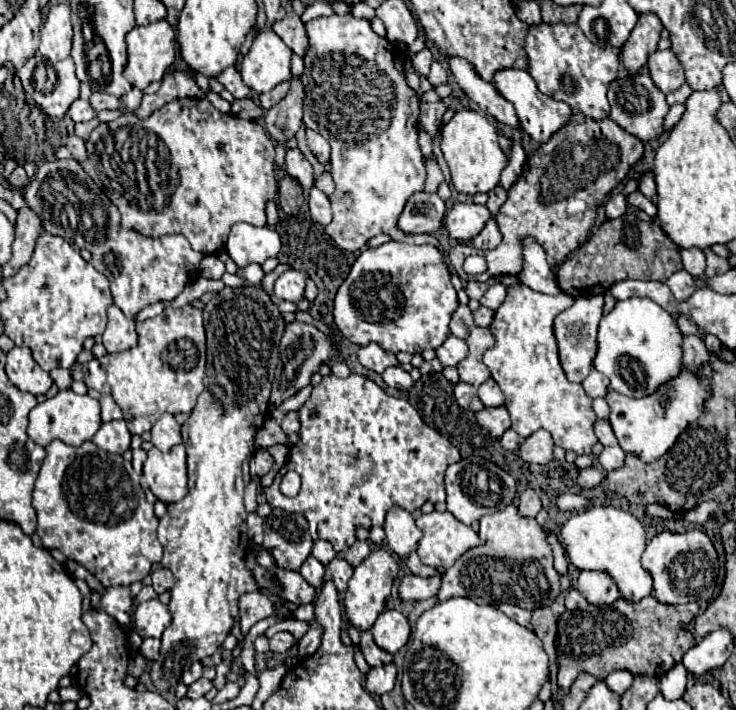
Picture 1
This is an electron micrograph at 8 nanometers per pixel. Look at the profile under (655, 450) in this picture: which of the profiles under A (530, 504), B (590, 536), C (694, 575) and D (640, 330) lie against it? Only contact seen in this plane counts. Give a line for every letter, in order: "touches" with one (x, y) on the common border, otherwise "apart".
A: apart
B: apart
C: apart
D: touches (649, 393)

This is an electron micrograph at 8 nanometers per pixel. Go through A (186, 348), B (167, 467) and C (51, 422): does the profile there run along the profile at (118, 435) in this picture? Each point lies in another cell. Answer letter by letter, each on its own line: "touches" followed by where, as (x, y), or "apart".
A: touches (127, 426)
B: apart
C: touches (96, 432)

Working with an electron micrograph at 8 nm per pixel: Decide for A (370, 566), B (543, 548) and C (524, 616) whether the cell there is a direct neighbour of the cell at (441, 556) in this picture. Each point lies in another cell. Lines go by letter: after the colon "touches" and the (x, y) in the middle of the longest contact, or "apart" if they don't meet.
A: apart
B: touches (466, 551)
C: apart

